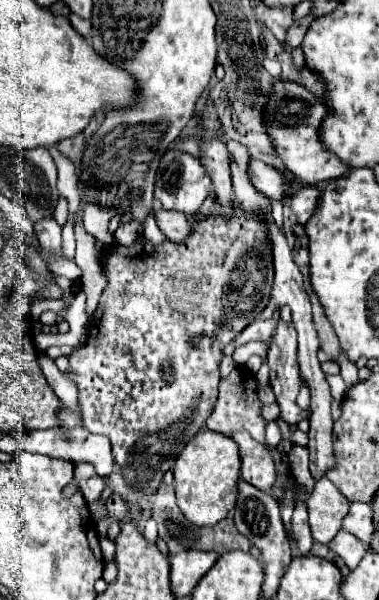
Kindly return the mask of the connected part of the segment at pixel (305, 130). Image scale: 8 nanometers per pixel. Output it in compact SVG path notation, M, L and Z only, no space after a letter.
M278 81L274 85L274 93L268 95L268 103L270 103L270 107L264 113L264 119L266 119L266 125L268 125L268 133L270 133L272 141L274 141L278 157L286 163L286 167L292 171L294 177L302 179L304 183L318 185L318 183L324 183L324 181L340 179L340 177L350 173L350 167L344 165L320 141L322 121L330 113L328 103L322 97L310 93L302 85Z

